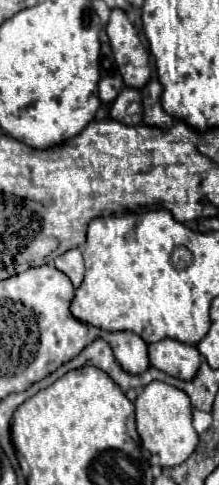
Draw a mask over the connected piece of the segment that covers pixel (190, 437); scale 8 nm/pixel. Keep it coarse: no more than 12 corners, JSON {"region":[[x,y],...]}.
{"region":[[142,389],[136,429],[150,463],[182,465],[198,445],[188,395]]}

